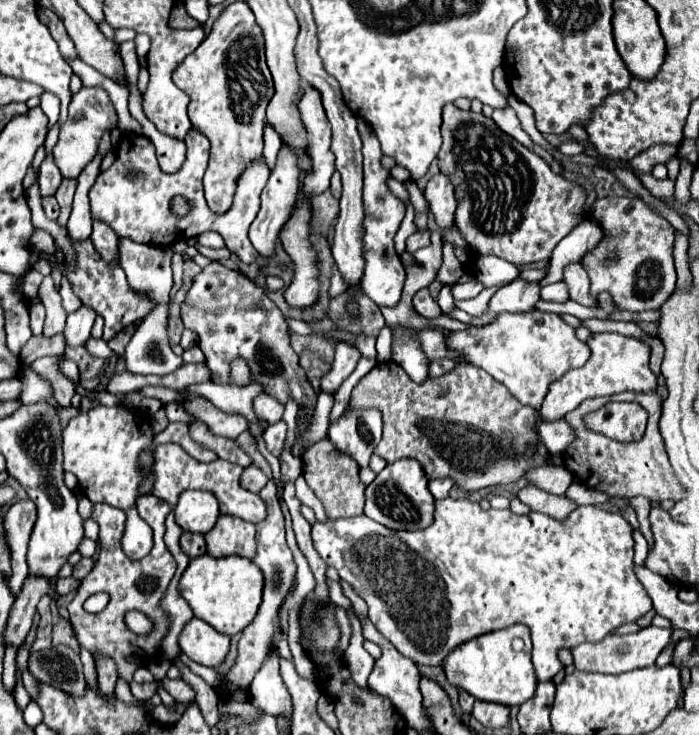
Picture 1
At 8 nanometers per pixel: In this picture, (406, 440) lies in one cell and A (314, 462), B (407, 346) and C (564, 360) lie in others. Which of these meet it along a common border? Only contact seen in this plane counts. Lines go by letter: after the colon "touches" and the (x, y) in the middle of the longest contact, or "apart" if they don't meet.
A: apart
B: touches (407, 373)
C: touches (487, 373)

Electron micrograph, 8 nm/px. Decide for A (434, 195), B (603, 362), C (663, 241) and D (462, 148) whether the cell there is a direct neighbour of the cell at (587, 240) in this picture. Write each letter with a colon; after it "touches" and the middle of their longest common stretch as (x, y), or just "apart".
A: apart
B: apart
C: touches (601, 237)
D: touches (565, 237)

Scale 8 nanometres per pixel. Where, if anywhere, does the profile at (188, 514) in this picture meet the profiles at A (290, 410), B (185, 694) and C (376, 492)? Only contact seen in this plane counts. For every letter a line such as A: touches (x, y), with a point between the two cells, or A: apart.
A: apart
B: apart
C: apart

